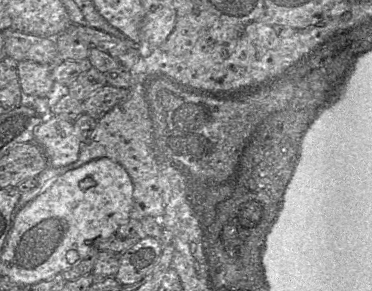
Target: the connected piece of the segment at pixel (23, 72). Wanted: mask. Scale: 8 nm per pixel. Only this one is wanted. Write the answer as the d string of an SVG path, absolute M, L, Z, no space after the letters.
M21 61L18 62L18 77L20 81L20 86L24 95L24 101L22 101L23 105L33 106L33 99L36 97L46 97L50 100L50 111L51 107L56 103L58 98L63 95L68 94L68 87L58 87L58 85L54 82L51 76L52 67L49 65L39 64L33 61Z

